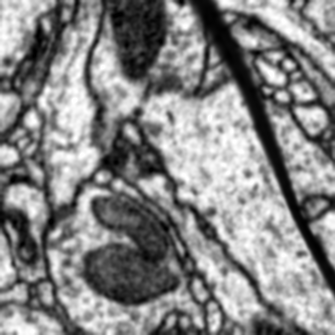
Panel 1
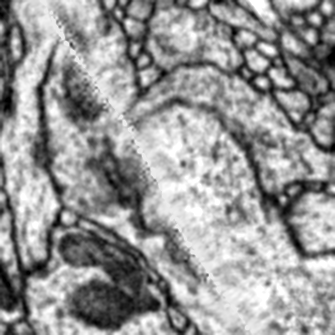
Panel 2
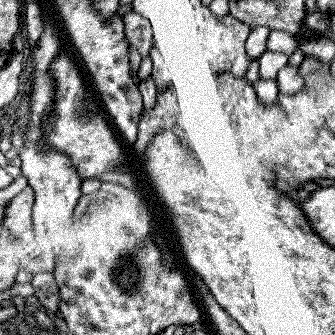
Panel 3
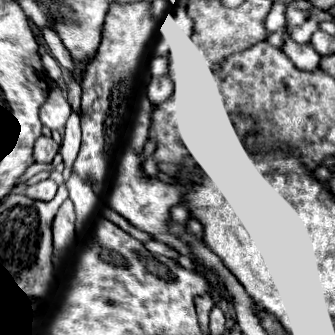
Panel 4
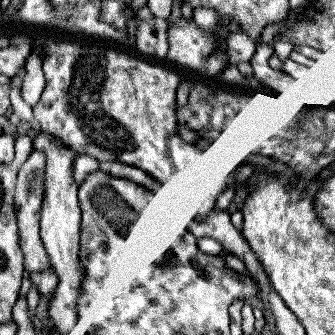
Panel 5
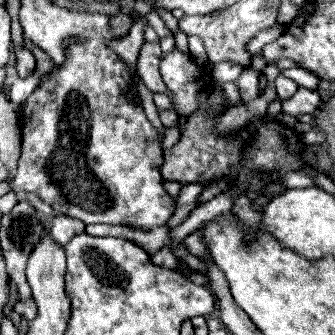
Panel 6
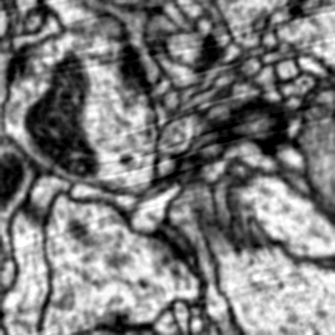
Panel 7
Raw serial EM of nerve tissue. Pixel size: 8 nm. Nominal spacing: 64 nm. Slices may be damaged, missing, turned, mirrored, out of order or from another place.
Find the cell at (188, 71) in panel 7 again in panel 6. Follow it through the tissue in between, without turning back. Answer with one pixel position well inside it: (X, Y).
(148, 67)

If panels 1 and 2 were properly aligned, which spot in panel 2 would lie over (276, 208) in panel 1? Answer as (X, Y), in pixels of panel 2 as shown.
(238, 211)

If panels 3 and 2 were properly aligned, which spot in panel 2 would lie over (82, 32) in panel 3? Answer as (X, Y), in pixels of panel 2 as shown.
(90, 30)

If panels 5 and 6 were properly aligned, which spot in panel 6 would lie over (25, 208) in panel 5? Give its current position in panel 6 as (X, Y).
(11, 252)

